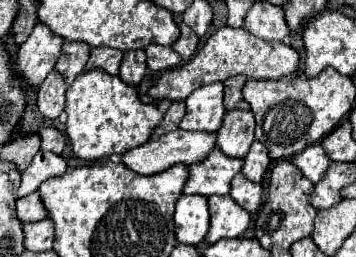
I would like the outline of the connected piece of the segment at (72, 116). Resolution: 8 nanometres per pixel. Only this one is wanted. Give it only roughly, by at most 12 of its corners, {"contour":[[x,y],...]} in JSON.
{"contour":[[101,68],[67,88],[65,130],[83,160],[145,144],[163,120]]}

